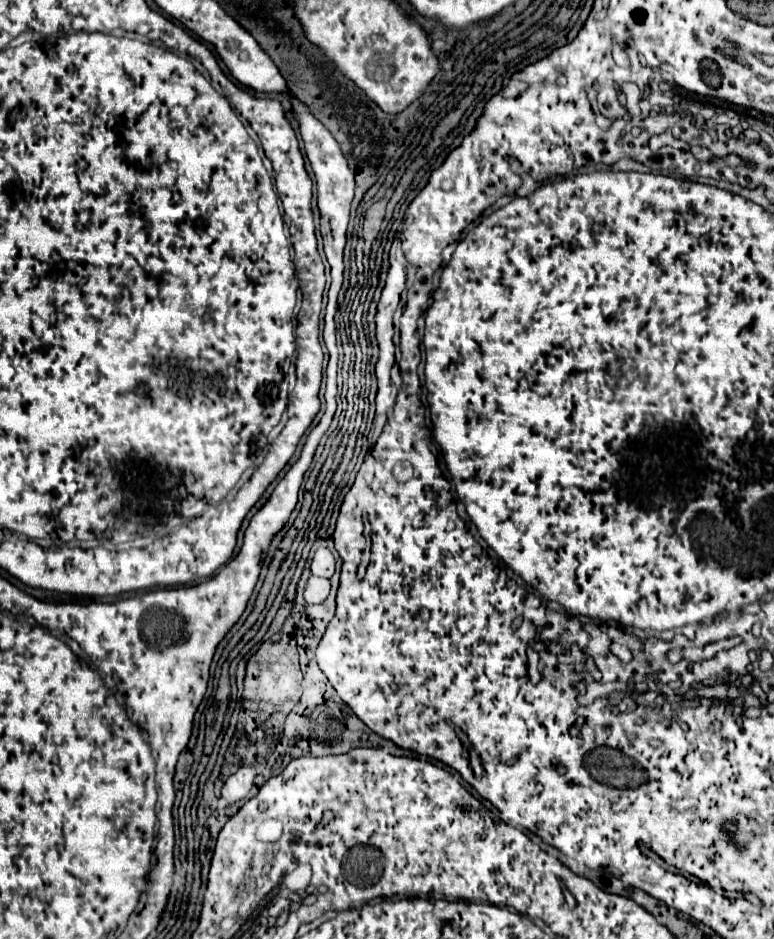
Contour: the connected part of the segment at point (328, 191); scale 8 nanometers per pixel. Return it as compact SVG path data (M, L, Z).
M298 101L292 103L294 113L300 121L300 131L304 139L304 151L306 157L310 159L312 171L316 175L316 187L318 187L318 209L320 209L320 233L324 239L324 247L344 247L346 245L346 227L350 221L350 203L354 199L354 173L348 167L340 145L336 139L330 135L330 131L316 121L304 105Z

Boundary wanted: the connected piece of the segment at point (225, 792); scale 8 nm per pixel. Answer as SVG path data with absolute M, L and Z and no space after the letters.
M240 767L240 769L238 769L234 775L230 775L228 781L224 783L224 787L222 787L222 797L224 797L228 803L240 801L240 799L246 797L248 791L252 789L256 775L258 775L258 771L256 771L254 767Z

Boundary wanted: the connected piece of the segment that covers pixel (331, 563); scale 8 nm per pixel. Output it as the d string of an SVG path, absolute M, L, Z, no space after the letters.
M320 547L316 551L316 555L314 555L314 561L312 561L312 575L332 577L334 575L334 567L336 567L334 555L326 547Z

